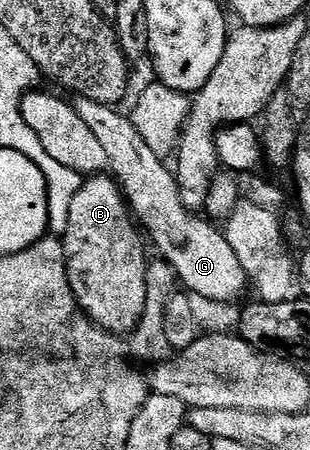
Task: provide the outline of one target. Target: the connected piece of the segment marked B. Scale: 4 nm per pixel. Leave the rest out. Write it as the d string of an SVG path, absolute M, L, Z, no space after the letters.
M110 174L92 175L80 186L77 197L73 197L73 205L69 205L69 225L61 240L67 255L69 283L77 297L79 308L103 331L116 337L130 336L142 323L147 308L149 256L143 252L145 239L128 208L123 190Z

